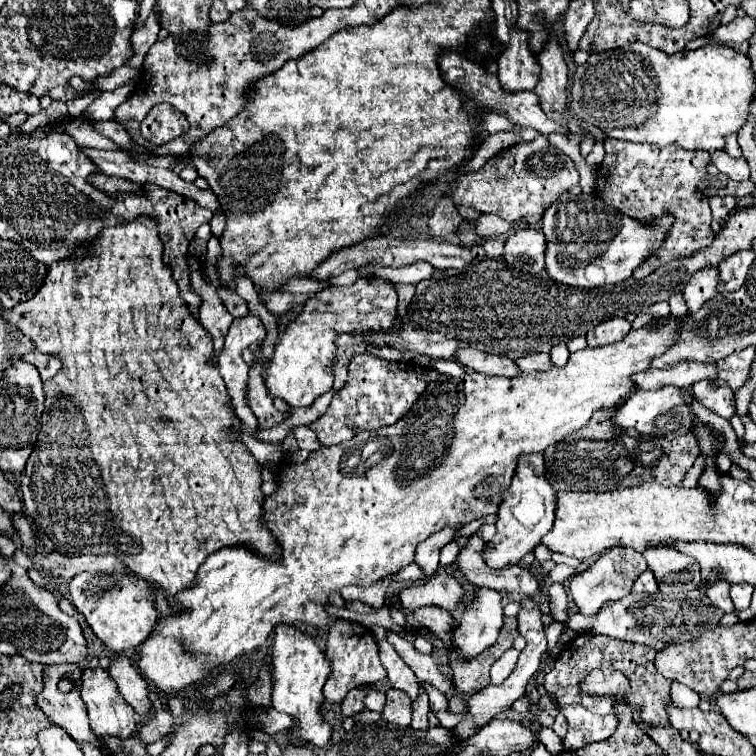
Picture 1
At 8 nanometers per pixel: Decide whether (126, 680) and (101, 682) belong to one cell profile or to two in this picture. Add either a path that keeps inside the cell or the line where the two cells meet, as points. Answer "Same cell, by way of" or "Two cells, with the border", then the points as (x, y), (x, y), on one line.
Two cells, with the border (108, 670), (111, 679), (117, 684), (122, 698), (133, 707), (134, 714), (137, 717)

